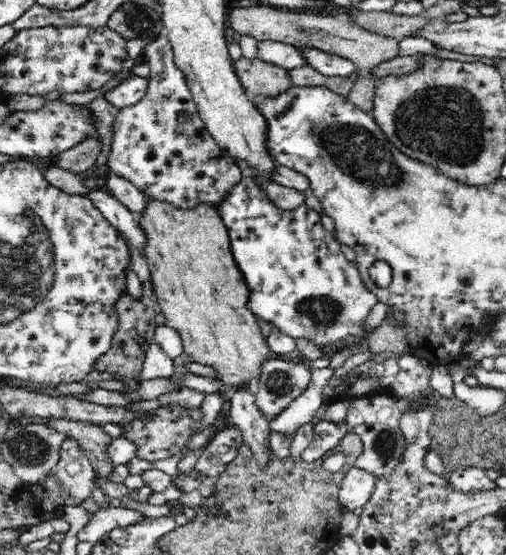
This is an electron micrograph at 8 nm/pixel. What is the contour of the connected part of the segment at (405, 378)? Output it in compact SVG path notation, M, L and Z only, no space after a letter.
M405 354L398 359L398 365L399 372L389 381L396 399L399 397L408 401L420 399L420 395L432 394L429 379L434 364Z

